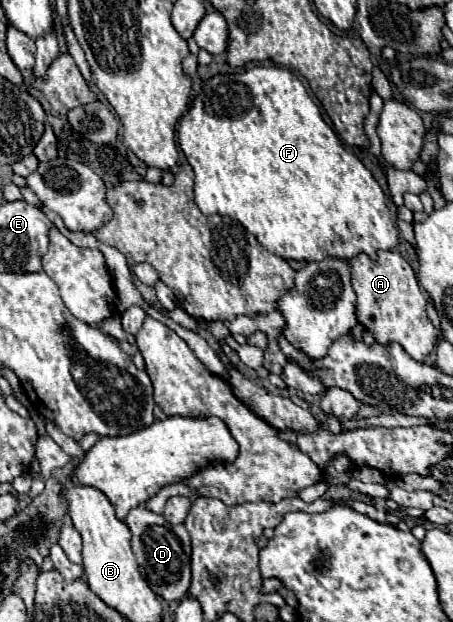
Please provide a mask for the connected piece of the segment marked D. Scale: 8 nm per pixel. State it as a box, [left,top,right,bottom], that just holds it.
[124,506,190,602]

